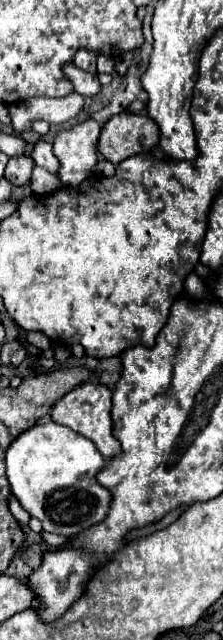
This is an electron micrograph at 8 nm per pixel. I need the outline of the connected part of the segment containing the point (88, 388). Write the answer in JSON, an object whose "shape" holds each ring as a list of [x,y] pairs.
{"shape":[[[83,382],[77,388],[73,388],[71,392],[67,392],[61,400],[57,400],[57,404],[51,410],[51,420],[61,424],[61,426],[69,426],[73,432],[89,438],[97,450],[103,454],[103,458],[111,458],[115,454],[119,454],[121,444],[115,440],[113,436],[113,428],[111,428],[111,388],[103,386],[103,384],[93,384],[93,382]]]}

